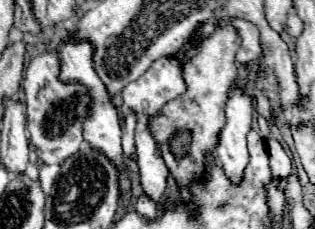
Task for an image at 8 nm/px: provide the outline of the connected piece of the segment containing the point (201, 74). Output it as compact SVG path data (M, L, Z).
M220 19L212 37L202 41L200 51L192 61L184 65L182 77L188 85L188 91L176 99L172 99L158 119L152 121L152 133L160 143L162 157L166 161L168 171L178 183L180 199L190 199L188 183L204 173L204 155L212 153L216 147L216 135L224 125L224 103L228 99L228 91L238 77L234 55L240 47L240 35L232 29L230 19Z

